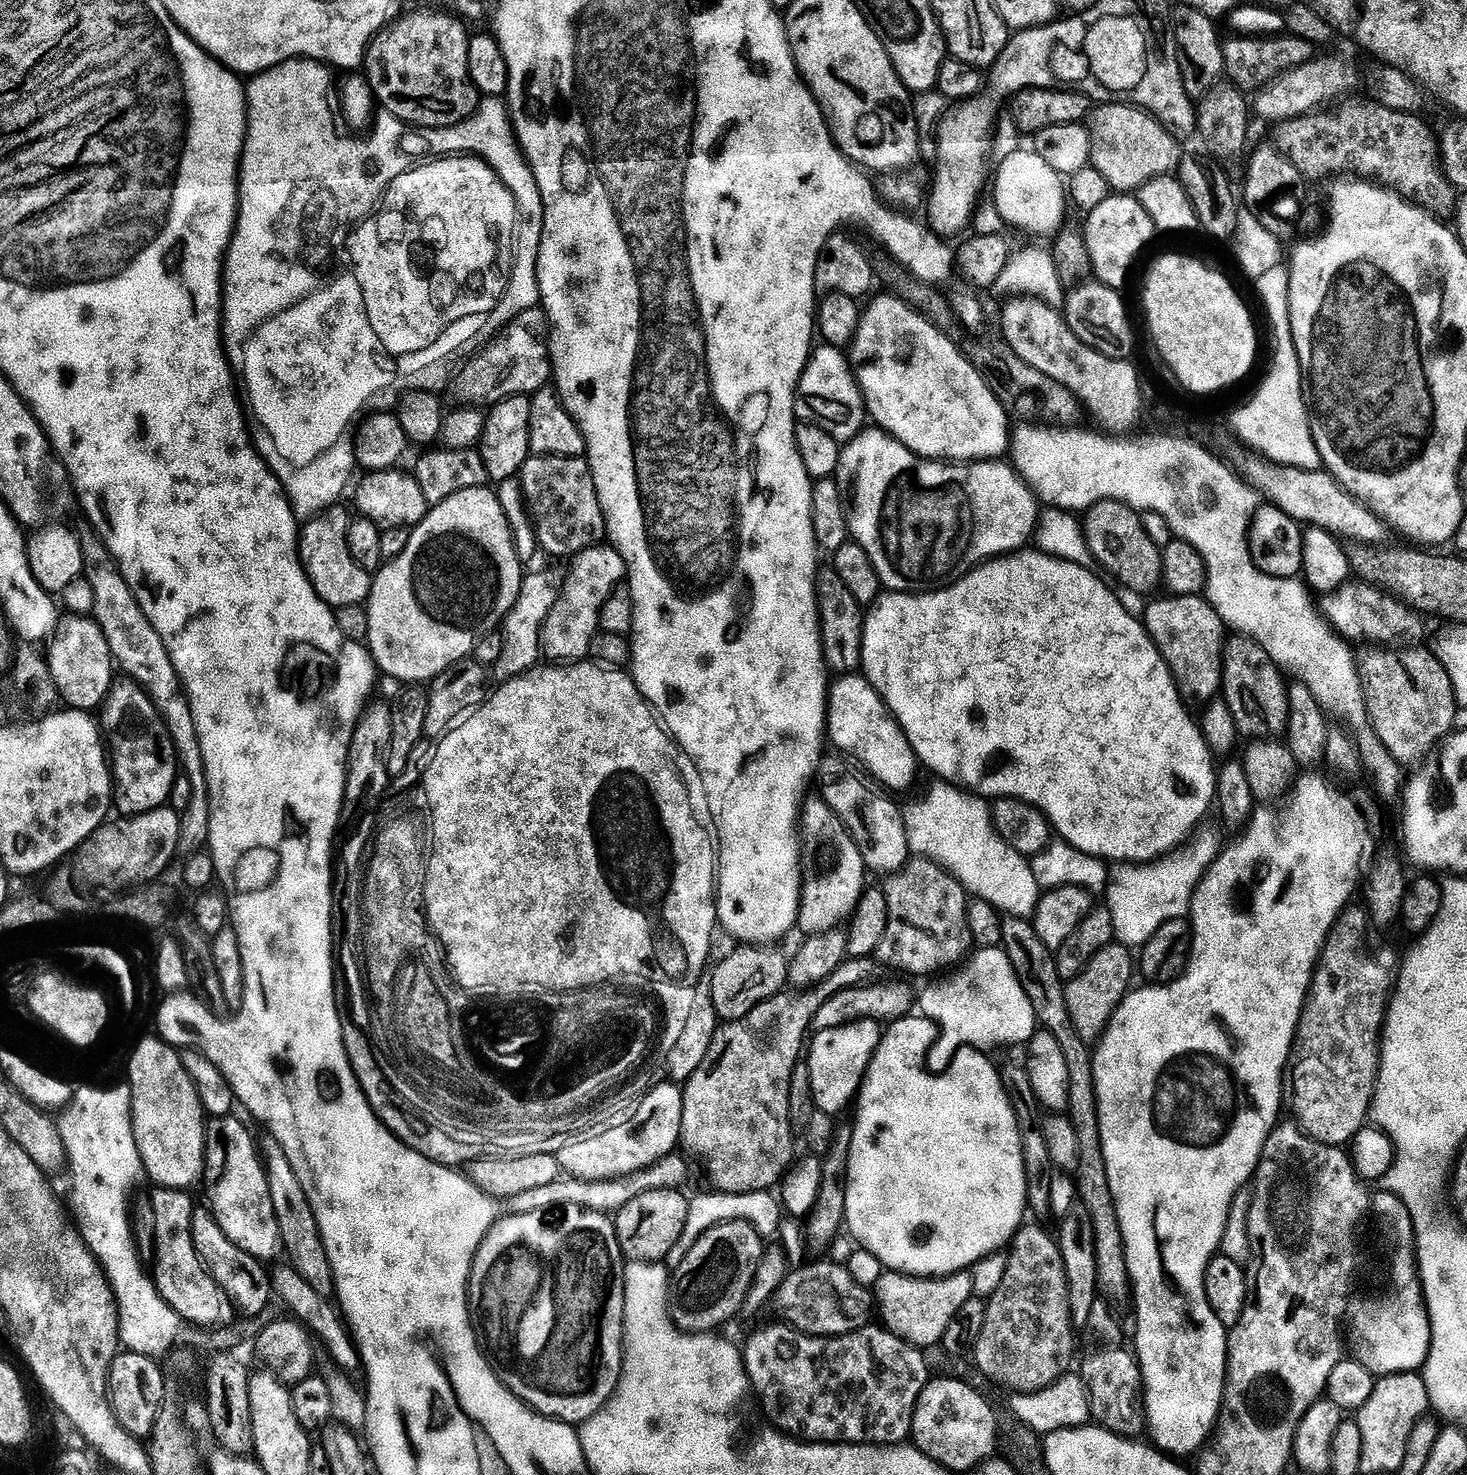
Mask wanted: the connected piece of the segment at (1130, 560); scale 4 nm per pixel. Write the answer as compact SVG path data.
M1103 500L1087 509L1083 517L1084 537L1093 561L1101 564L1125 588L1145 590L1157 583L1162 572L1162 549L1150 542L1150 534L1140 521L1141 513L1120 500Z

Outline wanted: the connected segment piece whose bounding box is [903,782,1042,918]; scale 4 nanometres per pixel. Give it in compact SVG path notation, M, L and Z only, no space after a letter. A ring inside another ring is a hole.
M936 782L929 790L928 796L922 797L917 804L912 804L909 808L905 807L903 813L909 849L917 857L939 864L948 871L963 886L969 897L990 902L990 906L994 906L997 912L1009 916L1028 918L1036 911L1036 903L1040 900L1042 889L1032 873L1031 863L997 835L992 826L992 813L987 799L957 785Z

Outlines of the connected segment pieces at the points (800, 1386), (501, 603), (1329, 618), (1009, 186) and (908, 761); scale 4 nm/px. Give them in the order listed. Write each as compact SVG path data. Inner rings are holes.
M791 1326L784 1328L764 1328L761 1332L756 1332L748 1340L748 1345L743 1345L744 1369L748 1372L748 1383L751 1391L756 1392L760 1399L760 1404L764 1407L764 1412L768 1415L768 1420L773 1429L779 1430L801 1442L809 1444L871 1444L873 1446L900 1446L911 1437L912 1419L918 1398L922 1394L924 1385L930 1379L928 1373L928 1360L923 1351L914 1344L909 1344L900 1336L888 1331L883 1326L869 1326L861 1332L852 1332L849 1336L808 1336L805 1332Z
M485 486L474 490L461 490L458 494L453 494L450 498L446 498L446 502L431 505L426 518L422 518L422 522L411 529L412 537L402 554L398 554L393 560L387 561L380 571L375 573L372 582L372 593L368 595L366 601L368 617L370 618L370 630L368 631L366 648L377 669L383 675L385 672L386 675L393 676L396 680L405 680L405 685L408 686L423 685L423 680L431 682L436 677L441 676L450 666L459 664L461 660L469 659L475 653L472 651L476 648L476 639L479 636L486 635L487 632L494 631L495 628L497 631L511 614L512 608L516 604L516 599L520 596L520 587L526 572L525 569L520 569L522 561L520 555L516 553L516 543L512 541L512 527L508 525L508 519L500 505L500 497L493 489L492 492L490 489L491 487Z
M1349 582L1341 585L1335 592L1327 593L1324 600L1319 602L1318 608L1324 620L1345 641L1352 640L1377 640L1375 643L1380 646L1392 646L1395 640L1400 640L1403 636L1416 636L1420 632L1420 620L1416 616L1411 616L1409 605L1401 602L1395 595L1381 590L1368 582Z
M1034 150L1012 152L1004 161L999 161L994 172L994 199L998 214L1009 229L1021 228L1034 236L1055 237L1063 227L1064 204L1066 208L1065 181Z
M848 674L831 685L826 707L826 732L844 752L857 756L880 784L900 792L916 780L918 761L906 734L896 723L880 695L860 674Z

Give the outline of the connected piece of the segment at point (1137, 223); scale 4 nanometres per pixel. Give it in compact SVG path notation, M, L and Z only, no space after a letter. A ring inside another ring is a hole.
M1113 194L1106 198L1106 202L1102 202L1102 206L1098 206L1098 210L1087 213L1085 224L1082 224L1084 241L1086 242L1086 250L1090 254L1090 262L1092 263L1092 271L1095 279L1101 284L1105 284L1107 288L1123 289L1124 279L1128 276L1128 271L1132 268L1132 263L1140 256L1140 251L1151 242L1152 236L1157 235L1154 222L1150 218L1150 214L1146 214L1146 210L1140 205L1139 199L1132 194Z

